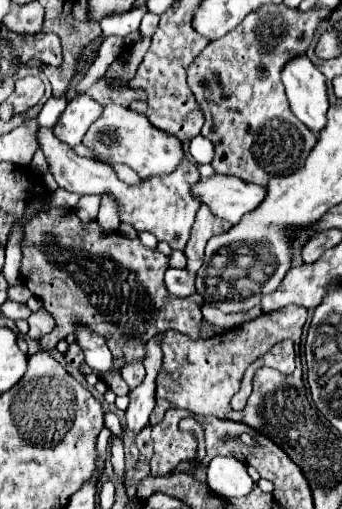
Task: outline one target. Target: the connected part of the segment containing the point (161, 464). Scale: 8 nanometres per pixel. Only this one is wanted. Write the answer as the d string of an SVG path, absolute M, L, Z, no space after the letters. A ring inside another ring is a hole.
M170 408L162 422L152 426L152 440L154 454L150 460L152 474L168 474L186 458L193 458L197 454L196 441L190 432L182 432L178 424L184 416L184 410ZM178 412L182 412L178 416ZM158 444L158 446L156 446ZM158 450L158 454L156 454Z

